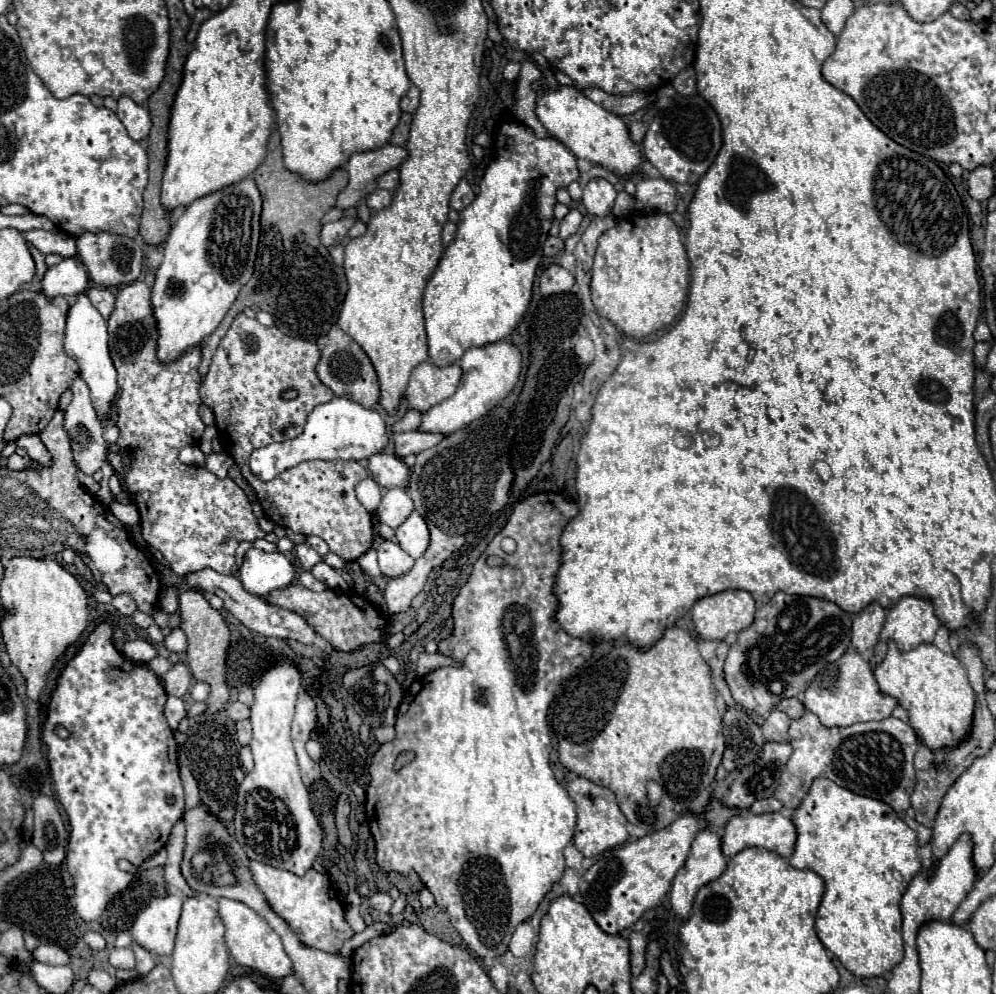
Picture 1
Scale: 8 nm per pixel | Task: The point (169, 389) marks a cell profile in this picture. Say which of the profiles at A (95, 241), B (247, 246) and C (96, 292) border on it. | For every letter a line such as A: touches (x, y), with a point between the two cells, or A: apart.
A: touches (127, 283)
B: touches (158, 332)
C: touches (113, 304)

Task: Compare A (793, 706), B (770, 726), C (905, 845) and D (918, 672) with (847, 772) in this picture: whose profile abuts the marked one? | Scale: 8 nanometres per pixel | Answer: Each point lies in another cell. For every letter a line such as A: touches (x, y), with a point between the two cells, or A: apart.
A: touches (800, 716)
B: touches (788, 730)
C: touches (846, 789)
D: touches (914, 730)

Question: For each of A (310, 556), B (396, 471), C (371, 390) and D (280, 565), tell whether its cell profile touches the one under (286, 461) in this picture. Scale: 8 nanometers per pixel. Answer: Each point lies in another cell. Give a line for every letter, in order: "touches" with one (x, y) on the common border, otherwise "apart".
A: apart
B: touches (372, 455)
C: touches (355, 401)
D: apart

